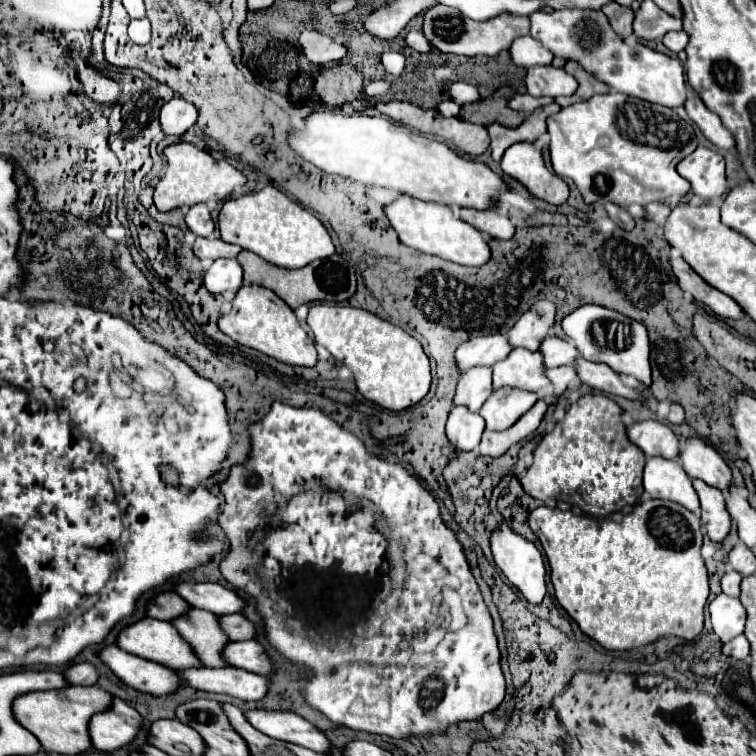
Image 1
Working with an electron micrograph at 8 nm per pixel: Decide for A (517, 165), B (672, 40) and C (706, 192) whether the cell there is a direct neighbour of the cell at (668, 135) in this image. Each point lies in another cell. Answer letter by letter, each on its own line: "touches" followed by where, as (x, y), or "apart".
A: touches (559, 175)
B: apart
C: touches (681, 175)

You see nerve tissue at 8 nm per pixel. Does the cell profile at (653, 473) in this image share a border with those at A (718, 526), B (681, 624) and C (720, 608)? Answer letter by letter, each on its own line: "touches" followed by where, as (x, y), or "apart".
A: touches (697, 495)
B: touches (674, 501)
C: apart

